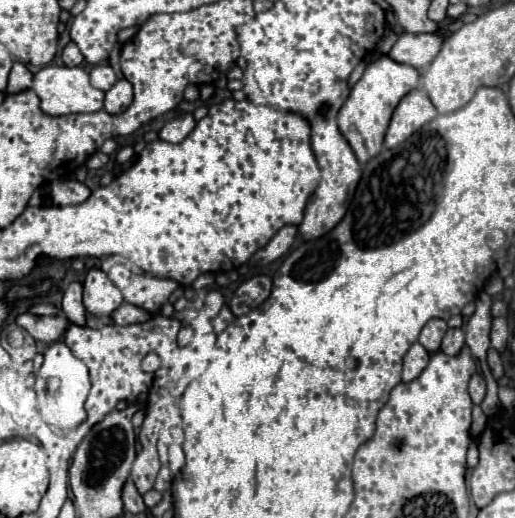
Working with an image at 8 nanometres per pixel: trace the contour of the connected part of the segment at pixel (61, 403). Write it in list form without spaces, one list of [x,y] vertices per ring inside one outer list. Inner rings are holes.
[[[63,341],[51,343],[49,349],[45,351],[45,361],[43,361],[43,365],[37,373],[37,381],[35,381],[37,407],[41,411],[43,421],[57,433],[67,433],[67,431],[73,431],[75,427],[79,427],[87,419],[83,405],[89,395],[89,389],[91,389],[91,381],[89,381],[87,365],[81,359],[77,359]]]

